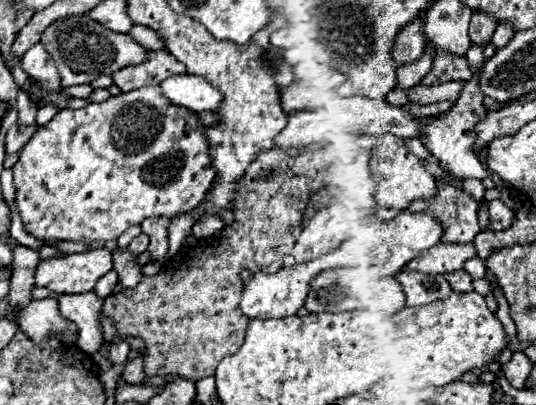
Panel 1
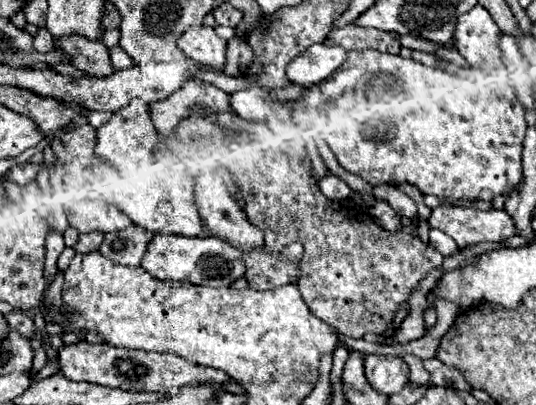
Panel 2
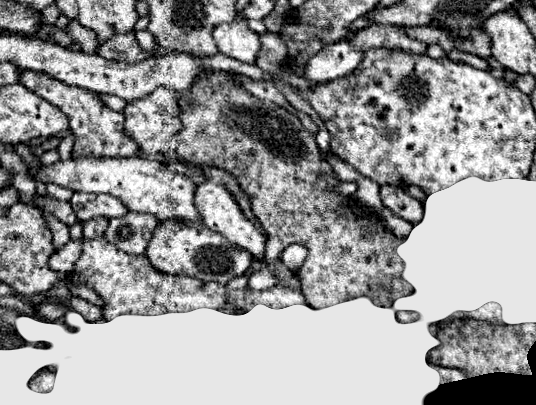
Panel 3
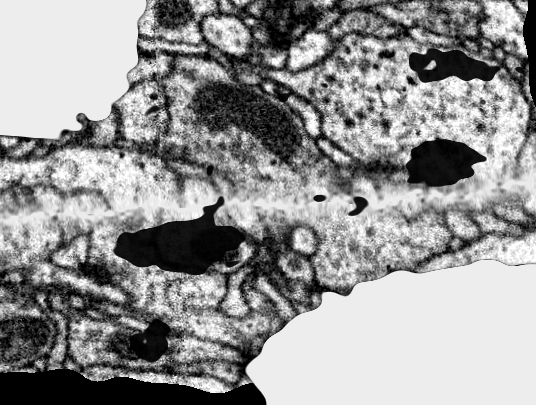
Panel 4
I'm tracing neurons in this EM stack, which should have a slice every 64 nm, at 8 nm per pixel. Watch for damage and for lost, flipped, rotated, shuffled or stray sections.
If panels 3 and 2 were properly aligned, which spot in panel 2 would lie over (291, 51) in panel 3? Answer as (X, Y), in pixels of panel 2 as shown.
(262, 59)

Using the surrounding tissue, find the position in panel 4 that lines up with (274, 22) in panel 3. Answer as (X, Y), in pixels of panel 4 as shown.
(258, 9)

